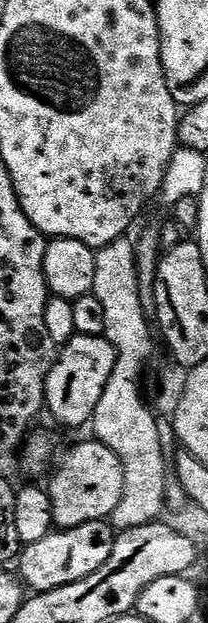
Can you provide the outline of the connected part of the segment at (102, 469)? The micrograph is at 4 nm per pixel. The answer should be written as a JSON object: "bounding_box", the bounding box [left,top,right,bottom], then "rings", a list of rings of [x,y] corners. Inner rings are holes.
{"bounding_box":[47,437,123,531],"rings":[[[89,437],[86,443],[77,443],[61,459],[53,480],[47,484],[51,501],[51,517],[54,528],[66,531],[75,529],[79,525],[87,525],[91,521],[108,520],[115,513],[115,505],[123,497],[123,465],[107,445],[103,445],[96,438]]]}

